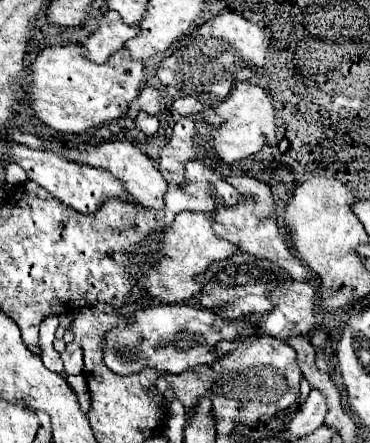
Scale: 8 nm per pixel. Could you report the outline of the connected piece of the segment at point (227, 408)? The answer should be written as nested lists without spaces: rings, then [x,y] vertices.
[[[250,335],[236,341],[222,341],[218,345],[220,359],[214,365],[194,367],[184,375],[162,375],[156,383],[164,407],[172,399],[172,391],[180,397],[186,411],[190,411],[200,397],[210,397],[214,405],[214,417],[232,419],[242,425],[256,423],[260,419],[272,417],[298,401],[300,381],[304,379],[296,351],[284,341],[268,335]]]

